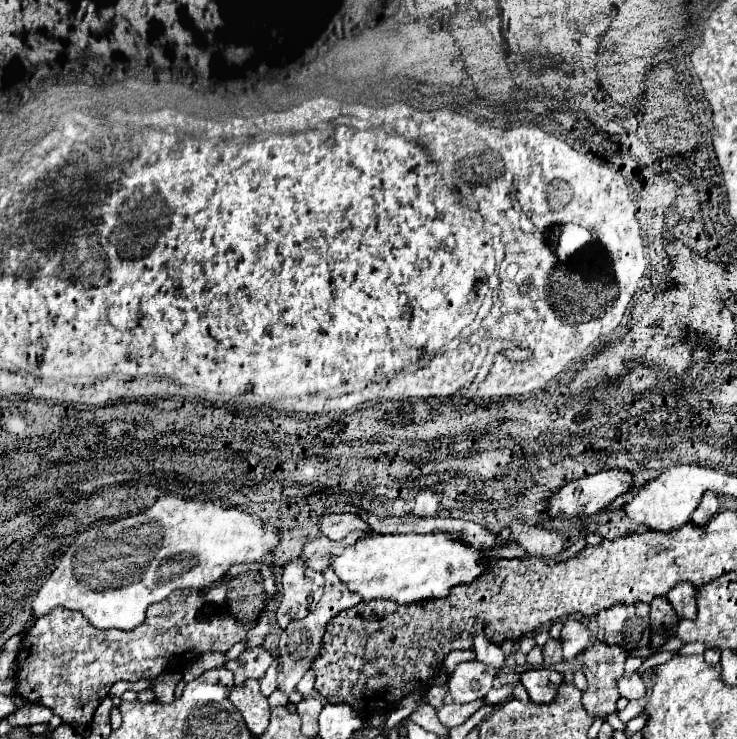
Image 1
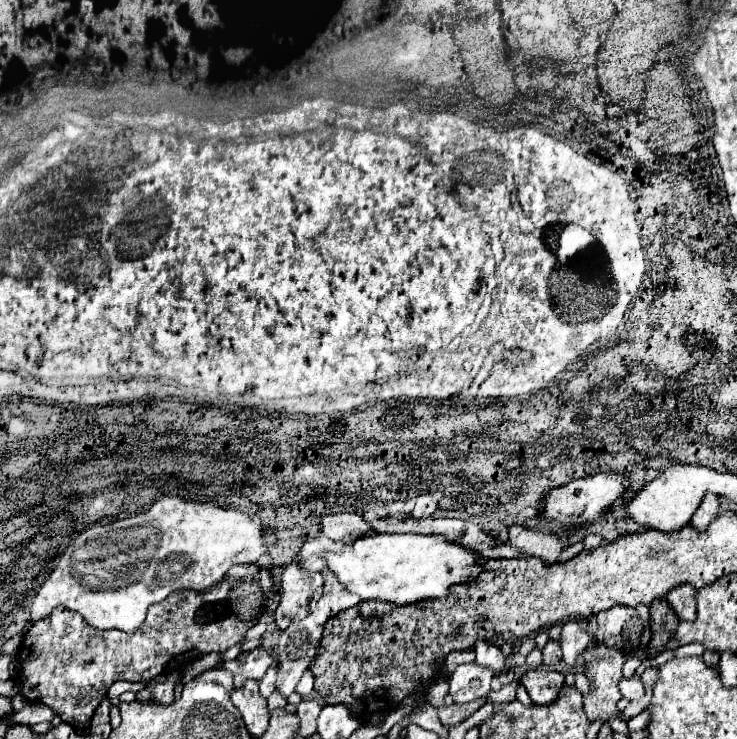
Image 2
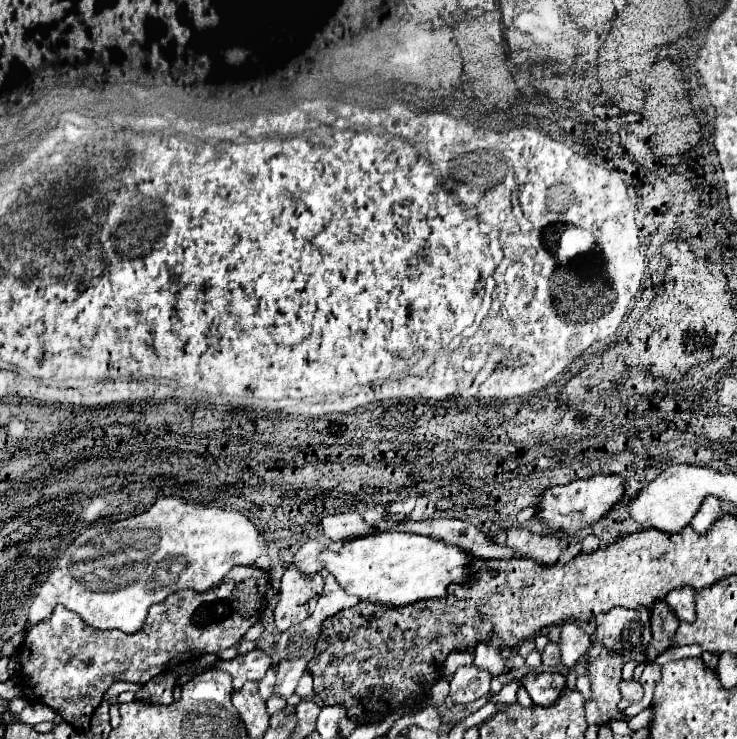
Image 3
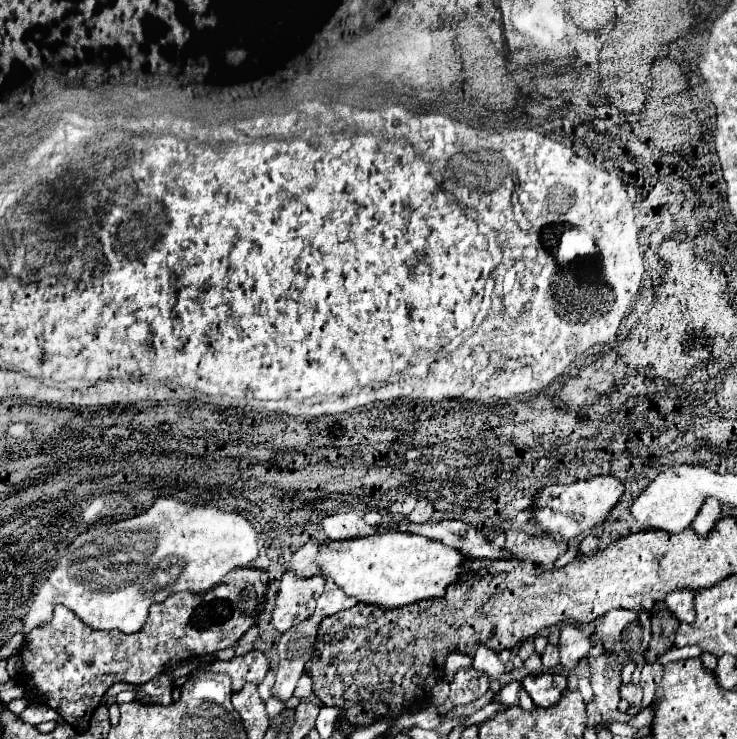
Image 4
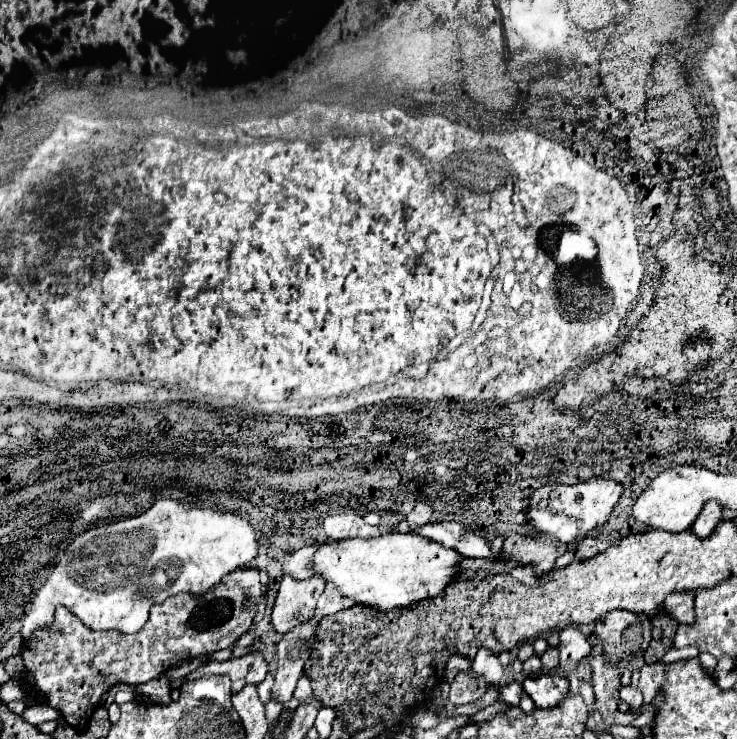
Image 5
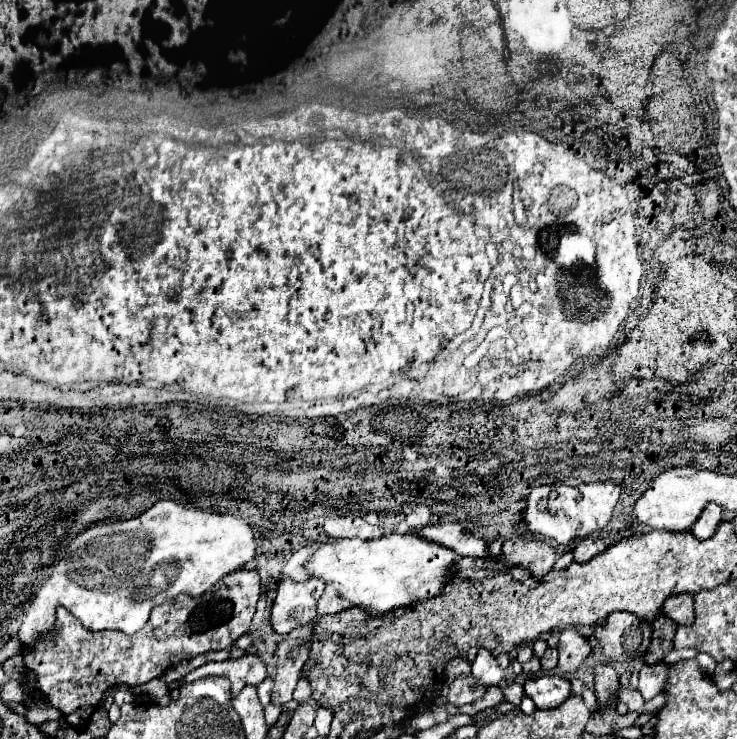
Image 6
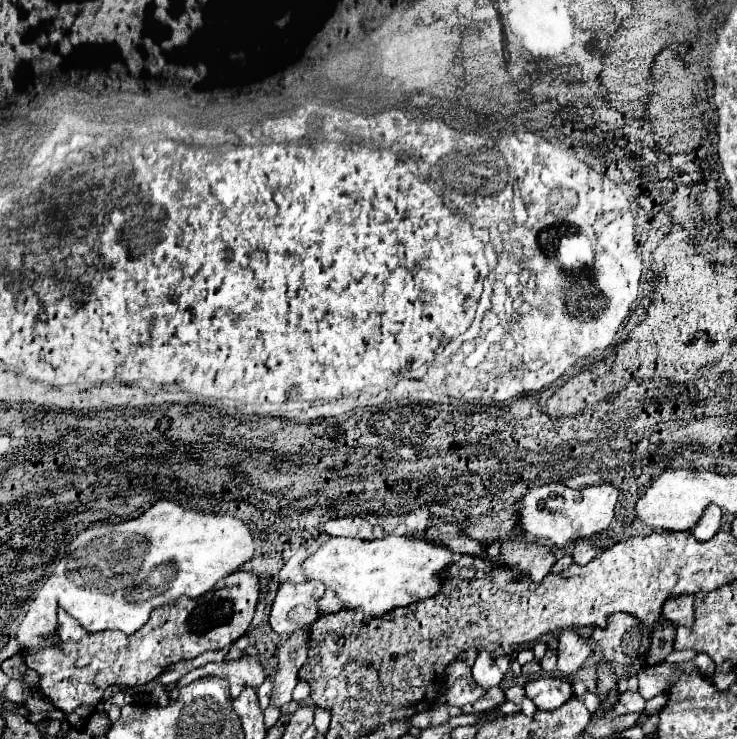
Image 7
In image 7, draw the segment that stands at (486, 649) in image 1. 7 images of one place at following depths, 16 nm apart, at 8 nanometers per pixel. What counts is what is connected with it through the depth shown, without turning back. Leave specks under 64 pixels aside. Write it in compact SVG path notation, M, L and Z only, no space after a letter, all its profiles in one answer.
M480 652L480 656L476 658L476 666L472 666L472 676L474 676L474 682L484 692L488 692L490 688L500 684L504 674L494 666L494 660L492 656L488 656L488 652Z

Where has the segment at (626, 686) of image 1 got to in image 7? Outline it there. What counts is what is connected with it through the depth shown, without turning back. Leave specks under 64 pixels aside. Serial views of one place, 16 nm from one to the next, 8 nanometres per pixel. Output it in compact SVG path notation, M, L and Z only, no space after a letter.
M624 692L624 694L620 696L620 702L626 706L628 714L632 714L632 712L646 714L646 712L644 712L644 704L646 704L646 700L644 700L638 692Z

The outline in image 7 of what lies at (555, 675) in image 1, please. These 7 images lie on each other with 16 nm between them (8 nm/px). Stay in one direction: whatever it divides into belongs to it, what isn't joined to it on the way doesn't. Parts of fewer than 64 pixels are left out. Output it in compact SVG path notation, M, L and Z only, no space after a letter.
M540 678L526 684L526 696L536 704L542 712L552 712L566 704L572 696L572 684L560 678Z

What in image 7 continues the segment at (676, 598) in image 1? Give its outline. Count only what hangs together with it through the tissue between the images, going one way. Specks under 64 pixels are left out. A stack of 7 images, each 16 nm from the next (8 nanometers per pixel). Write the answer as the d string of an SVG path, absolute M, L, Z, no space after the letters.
M680 596L680 600L668 600L664 604L662 618L672 622L674 626L690 626L694 622L694 596Z

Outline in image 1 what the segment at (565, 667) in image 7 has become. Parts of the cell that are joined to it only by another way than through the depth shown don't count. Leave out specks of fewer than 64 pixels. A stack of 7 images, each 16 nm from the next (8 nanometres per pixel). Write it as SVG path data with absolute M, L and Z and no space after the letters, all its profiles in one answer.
M566 620L560 634L564 662L574 662L578 654L582 654L590 646L590 634L580 620Z

